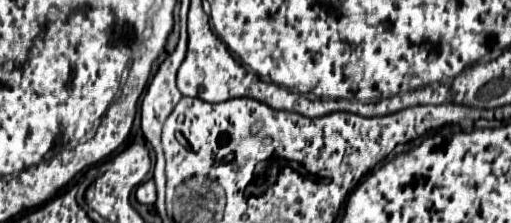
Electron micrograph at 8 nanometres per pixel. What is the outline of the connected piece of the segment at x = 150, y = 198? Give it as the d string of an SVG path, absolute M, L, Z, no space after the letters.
M147 179L137 187L137 199L139 199L139 203L145 203L145 205L155 203L155 183L153 183L153 179Z

